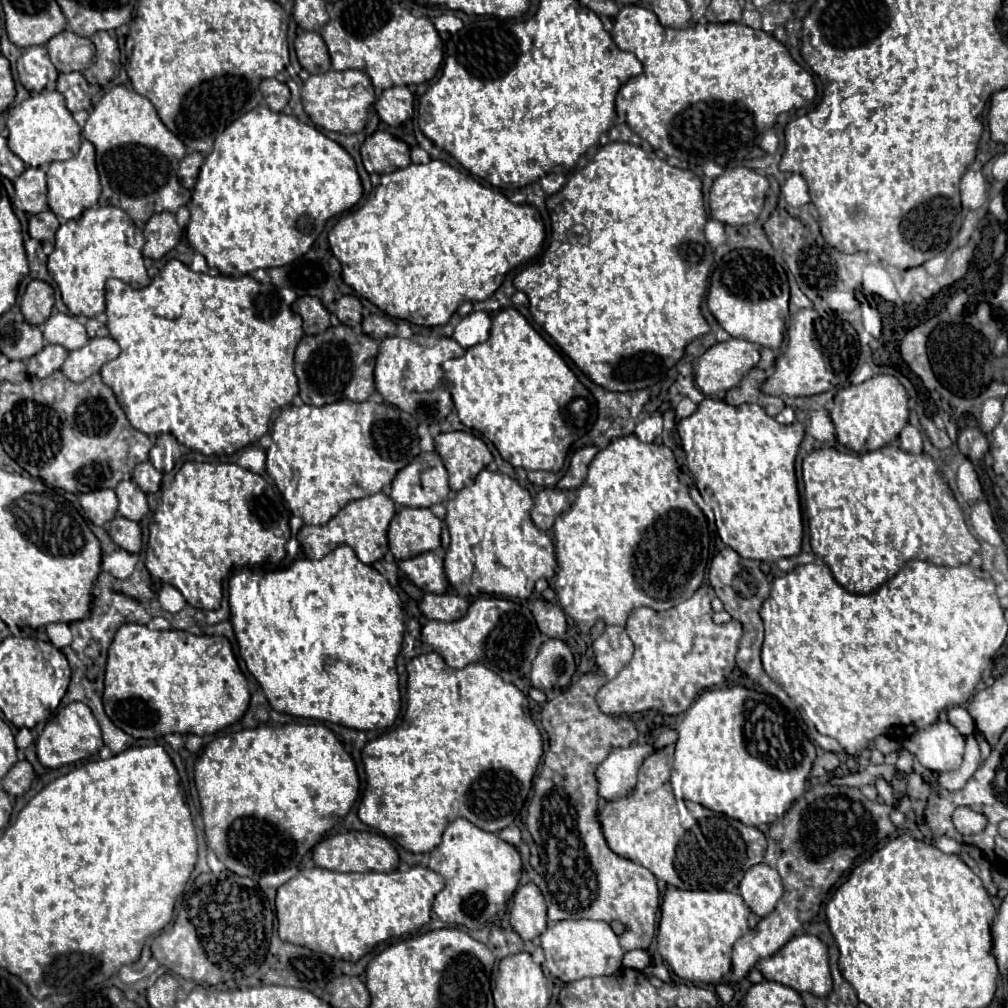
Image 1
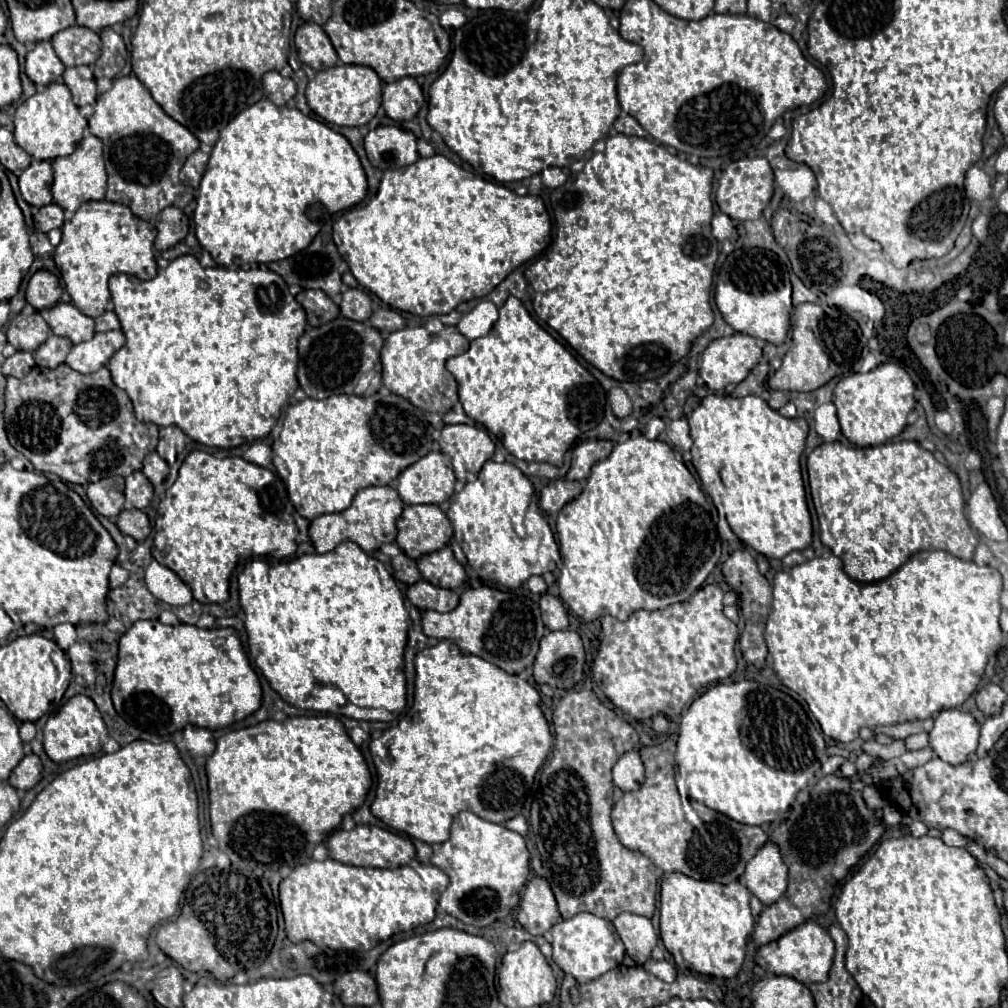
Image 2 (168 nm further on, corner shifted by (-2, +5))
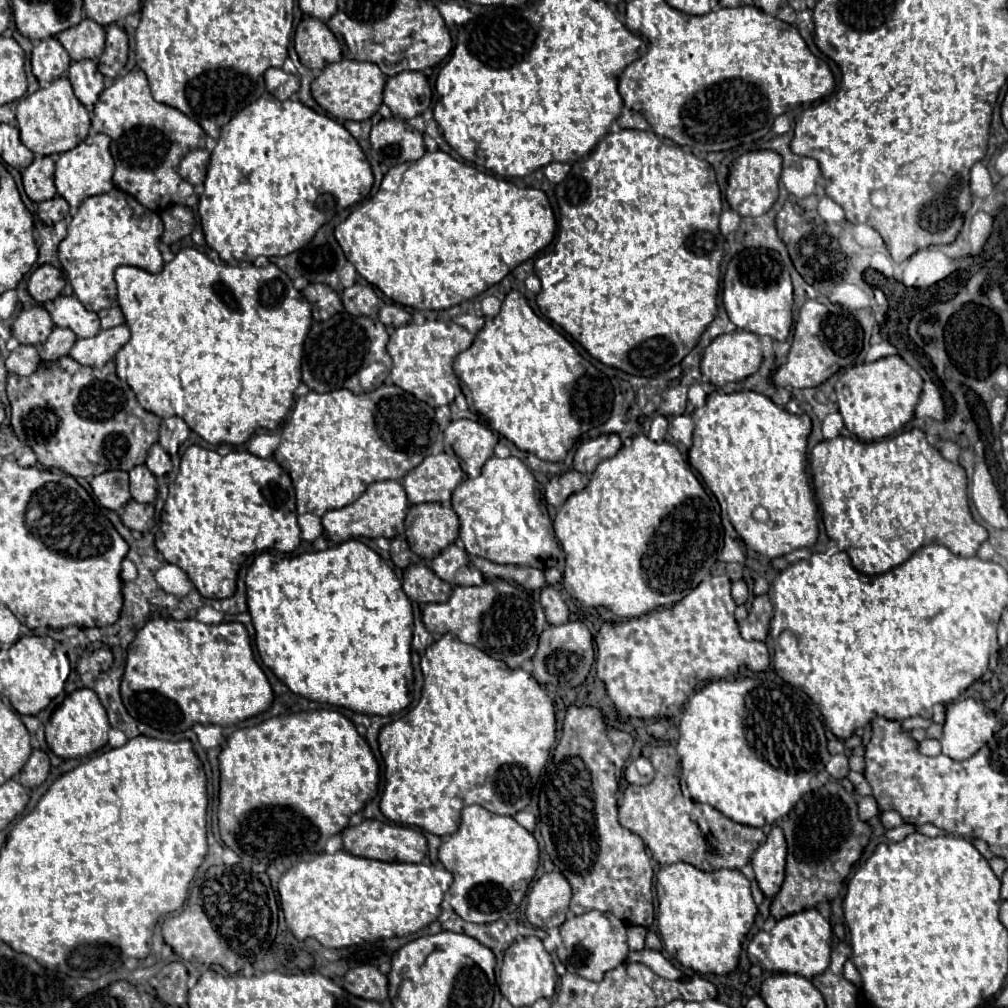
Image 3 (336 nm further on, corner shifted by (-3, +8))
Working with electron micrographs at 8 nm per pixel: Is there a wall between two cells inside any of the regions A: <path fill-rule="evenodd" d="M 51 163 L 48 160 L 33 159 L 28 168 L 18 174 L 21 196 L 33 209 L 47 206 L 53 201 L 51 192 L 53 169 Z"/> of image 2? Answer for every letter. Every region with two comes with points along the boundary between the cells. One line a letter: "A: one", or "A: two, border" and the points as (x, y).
A: one

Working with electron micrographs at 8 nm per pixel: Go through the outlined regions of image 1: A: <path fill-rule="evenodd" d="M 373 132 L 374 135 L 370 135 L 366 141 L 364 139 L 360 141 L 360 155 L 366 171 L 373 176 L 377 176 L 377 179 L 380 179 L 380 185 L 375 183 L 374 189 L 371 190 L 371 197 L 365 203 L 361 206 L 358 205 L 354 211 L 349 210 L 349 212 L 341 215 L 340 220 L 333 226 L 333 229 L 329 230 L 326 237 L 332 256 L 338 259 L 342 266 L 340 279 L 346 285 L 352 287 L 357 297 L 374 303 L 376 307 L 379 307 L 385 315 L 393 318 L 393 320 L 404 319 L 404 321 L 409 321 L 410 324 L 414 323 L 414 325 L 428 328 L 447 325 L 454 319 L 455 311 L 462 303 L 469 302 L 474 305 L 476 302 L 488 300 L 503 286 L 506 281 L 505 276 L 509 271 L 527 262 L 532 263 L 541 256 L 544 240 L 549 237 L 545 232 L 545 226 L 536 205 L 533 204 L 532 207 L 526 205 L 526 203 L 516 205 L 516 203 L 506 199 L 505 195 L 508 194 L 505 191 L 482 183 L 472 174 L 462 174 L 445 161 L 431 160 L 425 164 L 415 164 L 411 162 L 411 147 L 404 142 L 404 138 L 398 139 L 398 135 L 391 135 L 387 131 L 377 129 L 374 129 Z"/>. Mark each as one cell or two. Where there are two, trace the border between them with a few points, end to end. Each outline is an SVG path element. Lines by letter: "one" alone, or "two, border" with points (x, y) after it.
A: two, border (411, 162), (389, 172), (376, 175)

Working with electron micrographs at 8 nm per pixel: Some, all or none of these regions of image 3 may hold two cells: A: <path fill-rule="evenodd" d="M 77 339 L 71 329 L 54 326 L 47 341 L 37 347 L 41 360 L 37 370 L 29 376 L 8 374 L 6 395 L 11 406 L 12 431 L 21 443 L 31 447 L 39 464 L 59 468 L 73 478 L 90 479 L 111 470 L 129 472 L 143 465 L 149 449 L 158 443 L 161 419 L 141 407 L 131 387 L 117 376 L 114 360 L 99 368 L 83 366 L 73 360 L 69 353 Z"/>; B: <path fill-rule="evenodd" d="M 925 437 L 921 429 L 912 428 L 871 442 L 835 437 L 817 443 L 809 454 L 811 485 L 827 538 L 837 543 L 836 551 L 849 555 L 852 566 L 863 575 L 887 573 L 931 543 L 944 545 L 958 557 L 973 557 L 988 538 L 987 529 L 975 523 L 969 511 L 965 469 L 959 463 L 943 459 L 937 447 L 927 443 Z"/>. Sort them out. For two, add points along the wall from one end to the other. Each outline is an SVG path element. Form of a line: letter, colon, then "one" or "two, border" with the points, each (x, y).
A: two, border (68, 356), (64, 355), (52, 361), (43, 359), (41, 361)
B: one

